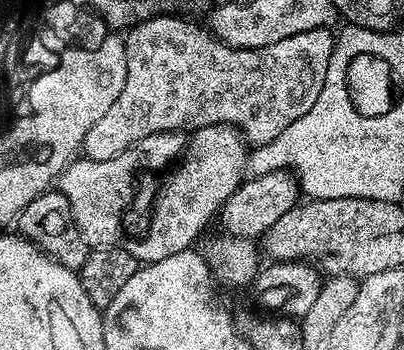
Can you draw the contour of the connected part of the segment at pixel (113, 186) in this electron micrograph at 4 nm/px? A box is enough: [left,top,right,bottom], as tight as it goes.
[58,130,185,249]

